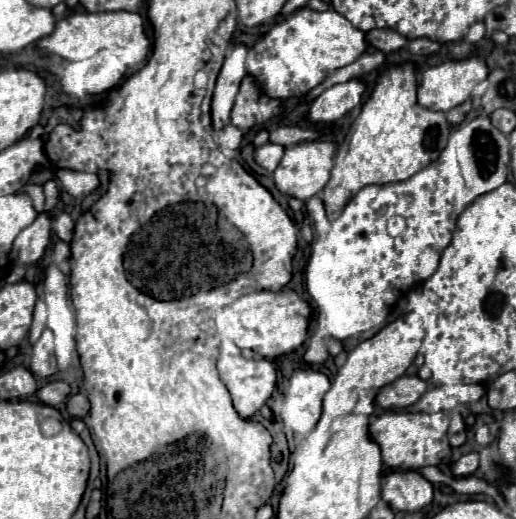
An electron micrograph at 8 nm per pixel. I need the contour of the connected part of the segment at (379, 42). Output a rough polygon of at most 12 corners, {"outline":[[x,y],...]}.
{"outline":[[366,32],[366,42],[380,52],[406,46],[398,32]]}

